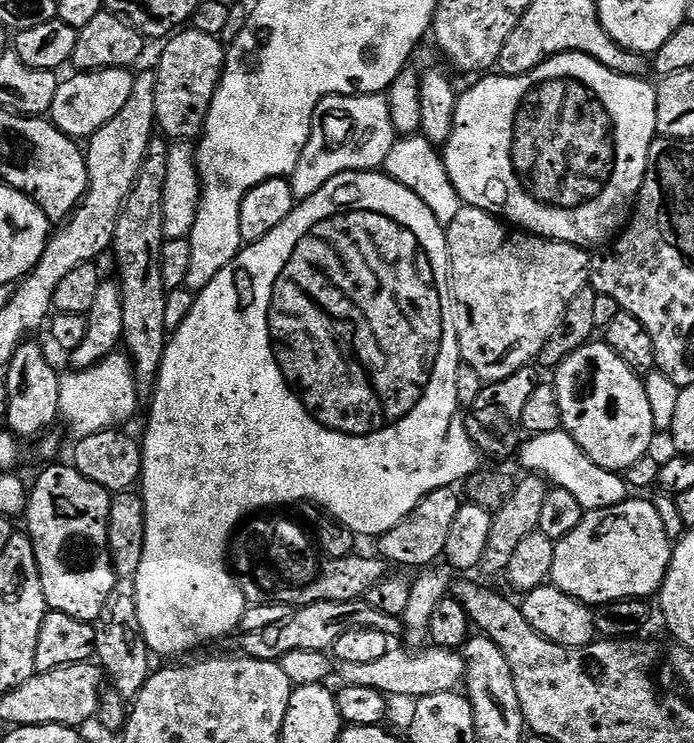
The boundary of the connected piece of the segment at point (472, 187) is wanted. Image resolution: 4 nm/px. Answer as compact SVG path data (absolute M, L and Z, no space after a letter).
M563 52L552 56L534 70L521 76L488 74L477 80L480 81L473 88L459 93L453 129L449 140L442 147L446 174L450 174L450 182L454 182L454 190L458 190L461 201L469 208L491 212L492 215L503 218L509 225L533 236L545 236L548 240L577 244L585 250L591 249L591 244L600 244L603 240L611 241L625 227L633 211L648 169L650 146L658 136L656 131L657 85L651 84L648 78L618 74L581 52Z

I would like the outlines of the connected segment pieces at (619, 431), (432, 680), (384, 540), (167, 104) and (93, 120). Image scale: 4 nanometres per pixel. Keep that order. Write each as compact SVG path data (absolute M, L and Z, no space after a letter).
M596 343L583 344L554 369L554 387L558 394L558 406L562 410L562 428L570 438L574 438L576 445L592 459L592 463L611 472L623 473L634 466L638 458L649 455L652 435L657 435L658 429L654 426L654 414L650 414L650 398L646 398L644 380L630 370L618 354L614 354L609 344Z
M425 646L419 650L404 648L389 647L388 652L382 654L382 658L378 658L378 662L343 662L339 665L338 676L340 672L344 684L377 688L389 698L419 698L430 694L455 692L465 683L468 663L459 651L435 646Z
M455 487L439 488L422 498L422 502L418 502L418 506L414 506L414 510L410 510L410 514L406 514L406 518L398 522L398 526L386 530L379 536L379 555L392 566L401 564L404 568L423 570L435 565L443 557L446 538L450 538L450 526L454 526L454 517L462 503L462 497L456 491Z
M193 27L177 31L165 44L168 45L161 50L160 61L154 65L156 73L156 89L154 90L156 126L169 141L192 142L204 134L204 123L210 114L214 94L218 90L220 80L224 77L226 48L217 37L202 34L197 28Z
M100 68L97 72L77 71L72 75L76 76L61 79L58 94L54 94L50 119L59 132L73 138L87 138L102 130L102 126L126 106L136 76L126 68Z

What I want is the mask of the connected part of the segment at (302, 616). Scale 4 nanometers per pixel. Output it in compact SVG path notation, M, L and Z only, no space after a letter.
M367 599L351 600L350 602L314 602L305 608L293 611L286 622L274 622L274 626L266 626L263 630L243 633L239 638L239 655L249 656L255 660L280 661L286 654L294 650L314 650L328 652L346 634L346 630L365 628L366 630L382 630L389 638L401 635L401 617L382 614L382 610L374 610Z

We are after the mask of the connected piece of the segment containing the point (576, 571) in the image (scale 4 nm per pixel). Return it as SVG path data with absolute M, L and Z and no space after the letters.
M629 498L609 508L594 508L585 511L579 526L566 538L556 541L550 580L567 596L573 596L574 599L589 606L609 604L615 600L652 598L664 585L664 579L672 561L673 547L673 541L669 540L666 534L666 526L662 526L662 518L658 518L655 503L651 499Z

